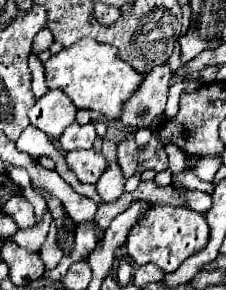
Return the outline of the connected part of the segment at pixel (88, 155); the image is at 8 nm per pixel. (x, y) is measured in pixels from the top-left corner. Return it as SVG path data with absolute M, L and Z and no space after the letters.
M93 149L65 153L65 161L81 183L97 183L99 175L105 171L107 165L105 157L101 153L95 153Z

